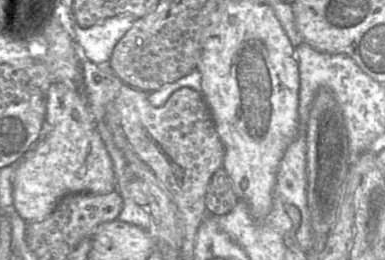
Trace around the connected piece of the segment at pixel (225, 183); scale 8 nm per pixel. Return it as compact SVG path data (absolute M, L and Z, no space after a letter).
M220 167L211 177L206 196L205 206L208 216L221 216L229 213L238 198L233 192L232 182L226 170Z

